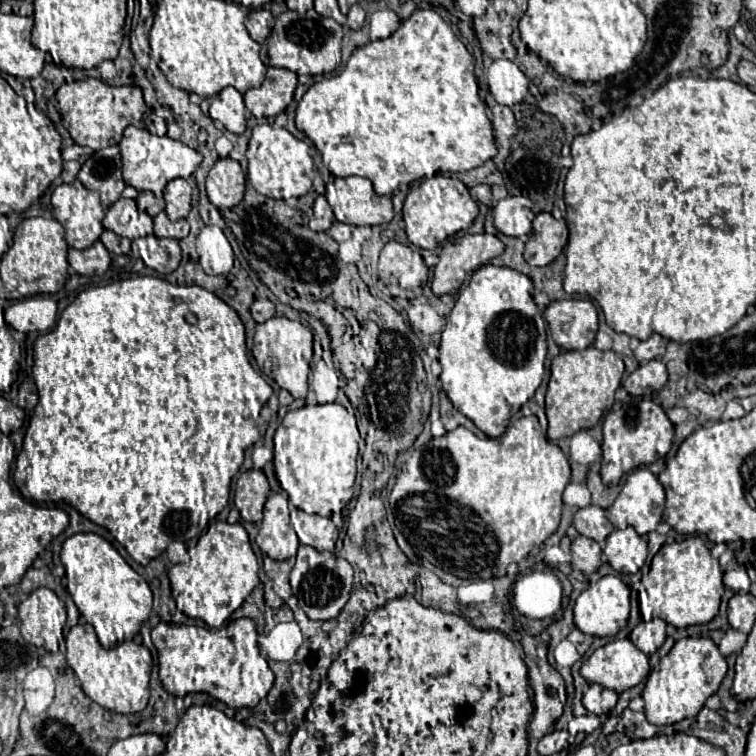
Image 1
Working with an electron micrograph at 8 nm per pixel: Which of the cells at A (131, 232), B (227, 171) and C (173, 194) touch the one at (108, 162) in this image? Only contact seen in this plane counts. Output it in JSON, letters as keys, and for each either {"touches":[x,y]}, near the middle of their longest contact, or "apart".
{"A":{"touches":[113,203]},"B":"apart","C":"apart"}

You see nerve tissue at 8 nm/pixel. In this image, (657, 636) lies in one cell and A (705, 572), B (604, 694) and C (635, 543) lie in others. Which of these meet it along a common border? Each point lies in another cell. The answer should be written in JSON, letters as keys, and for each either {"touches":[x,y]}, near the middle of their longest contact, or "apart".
{"A":{"touches":[657,618]},"B":"apart","C":"apart"}

